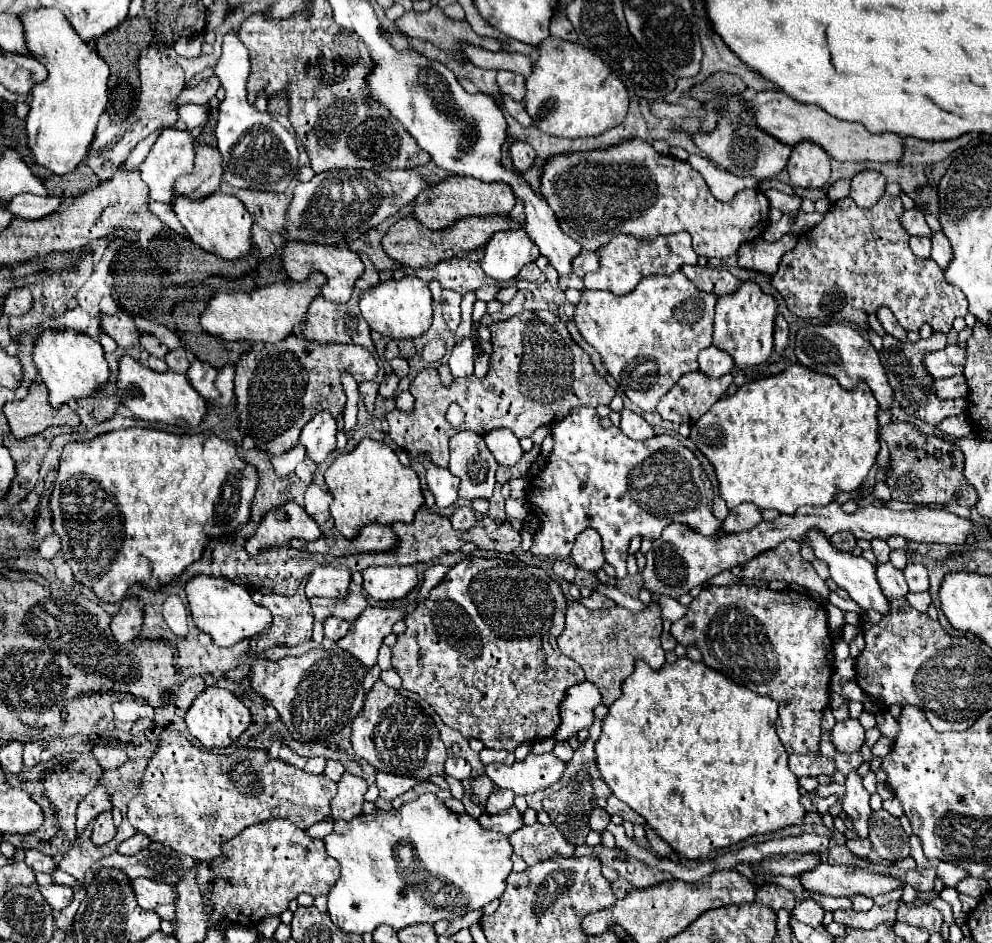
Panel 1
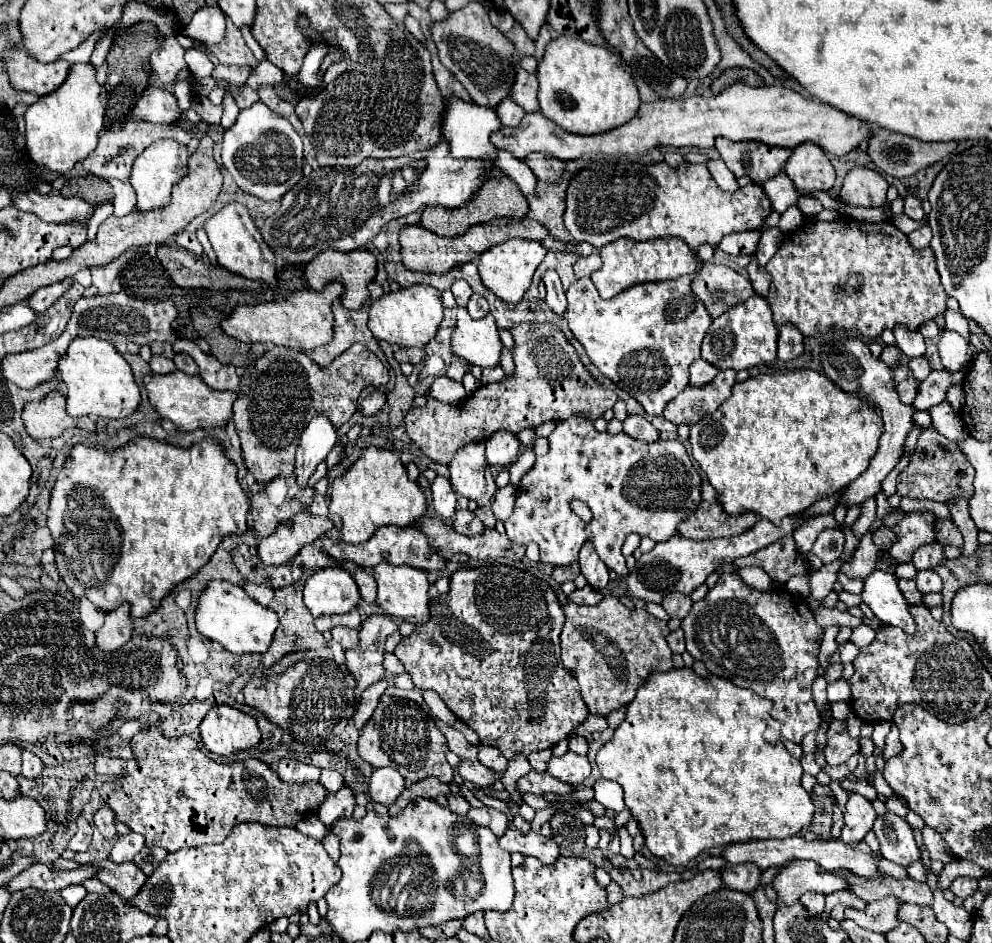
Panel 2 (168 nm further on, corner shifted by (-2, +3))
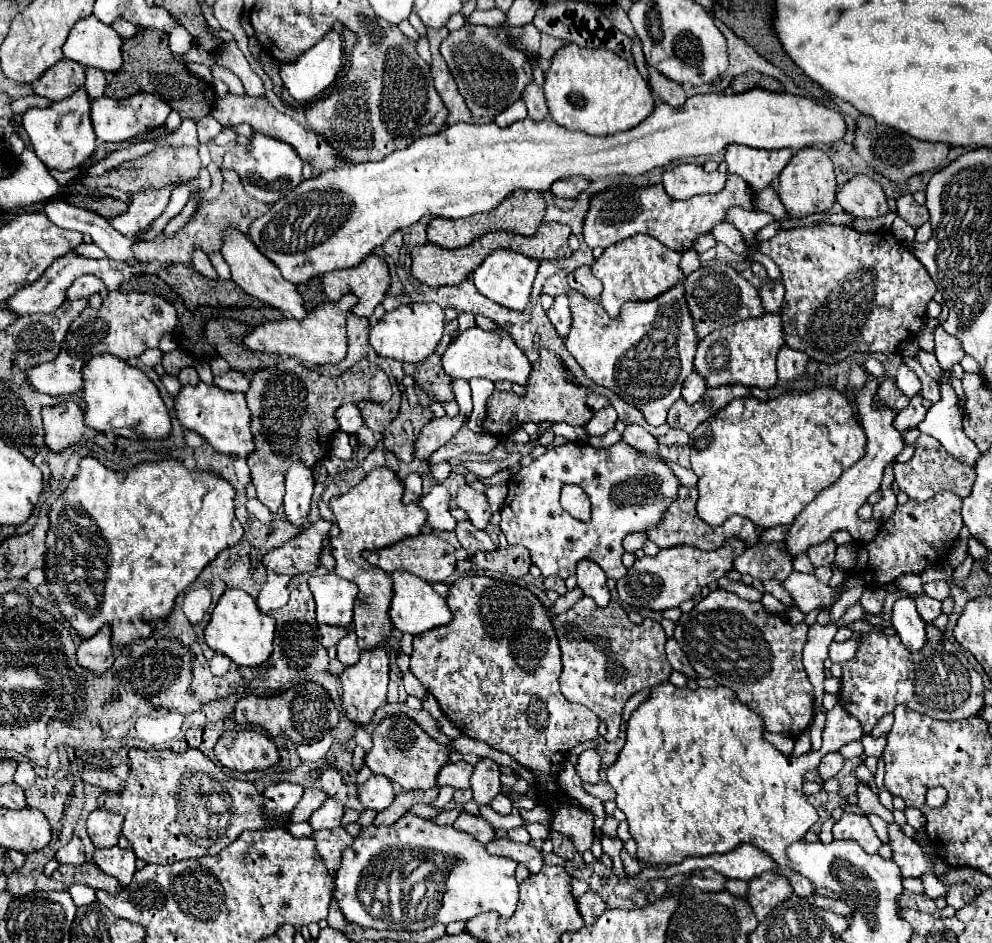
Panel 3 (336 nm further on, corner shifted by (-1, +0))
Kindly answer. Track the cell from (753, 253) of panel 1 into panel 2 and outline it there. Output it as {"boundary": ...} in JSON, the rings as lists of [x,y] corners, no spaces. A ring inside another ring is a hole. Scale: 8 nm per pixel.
{"boundary":[[[751,255],[751,261],[749,261],[749,265],[747,265],[747,273],[749,273],[749,279],[751,279],[751,283],[753,283],[755,293],[767,297],[769,283],[771,283],[771,275],[767,273],[765,267],[761,267],[761,265],[757,263],[757,257],[755,257],[755,255]]]}

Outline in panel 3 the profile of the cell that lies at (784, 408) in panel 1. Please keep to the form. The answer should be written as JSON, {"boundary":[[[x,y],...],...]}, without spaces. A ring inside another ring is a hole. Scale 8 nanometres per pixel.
{"boundary":[[[832,388],[782,394],[768,402],[760,402],[754,396],[732,400],[716,416],[702,422],[690,436],[690,462],[698,476],[698,516],[710,526],[722,526],[732,514],[752,520],[756,528],[792,524],[820,490],[836,482],[836,462],[846,470],[864,456],[864,430],[854,420],[852,410],[850,400]]]}

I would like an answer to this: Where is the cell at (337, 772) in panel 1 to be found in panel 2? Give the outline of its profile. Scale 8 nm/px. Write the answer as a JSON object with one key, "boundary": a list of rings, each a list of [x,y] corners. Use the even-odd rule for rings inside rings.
{"boundary":[[[323,769],[319,781],[333,793],[343,785],[343,775],[339,775],[339,771],[335,771],[335,769]]]}

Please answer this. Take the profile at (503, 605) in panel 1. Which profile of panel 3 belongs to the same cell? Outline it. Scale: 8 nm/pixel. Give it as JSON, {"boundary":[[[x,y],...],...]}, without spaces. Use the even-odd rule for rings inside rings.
{"boundary":[[[488,576],[458,578],[450,586],[446,598],[454,620],[448,626],[438,626],[414,638],[414,652],[410,656],[410,672],[434,694],[442,712],[462,730],[466,736],[482,740],[492,748],[510,754],[520,766],[528,768],[536,776],[538,802],[552,810],[552,830],[572,840],[576,852],[584,854],[594,842],[594,814],[580,804],[572,804],[566,792],[558,788],[558,772],[566,754],[588,740],[598,738],[598,716],[580,704],[570,704],[558,688],[562,672],[558,638],[554,634],[550,614],[540,600],[526,588],[500,582]]]}

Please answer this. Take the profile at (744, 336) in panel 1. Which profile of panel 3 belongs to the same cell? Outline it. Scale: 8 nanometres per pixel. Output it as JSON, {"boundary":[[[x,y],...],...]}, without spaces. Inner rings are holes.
{"boundary":[[[764,314],[764,318],[736,322],[708,334],[698,342],[694,370],[704,378],[708,388],[744,384],[750,388],[756,386],[768,390],[776,384],[776,354],[784,344],[784,328],[778,314]]]}

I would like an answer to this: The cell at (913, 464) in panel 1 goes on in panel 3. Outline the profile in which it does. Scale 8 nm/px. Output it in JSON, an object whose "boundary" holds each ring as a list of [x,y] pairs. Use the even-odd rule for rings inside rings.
{"boundary":[[[920,434],[914,446],[916,446],[916,452],[908,462],[894,464],[896,484],[898,484],[900,492],[908,494],[908,498],[918,500],[918,502],[926,502],[928,498],[940,494],[940,492],[946,492],[946,490],[954,492],[960,498],[966,498],[970,494],[972,484],[974,484],[974,468],[964,466],[962,462],[956,462],[956,458],[952,458],[940,446],[940,442],[936,442],[936,438],[930,438],[926,434]]]}

